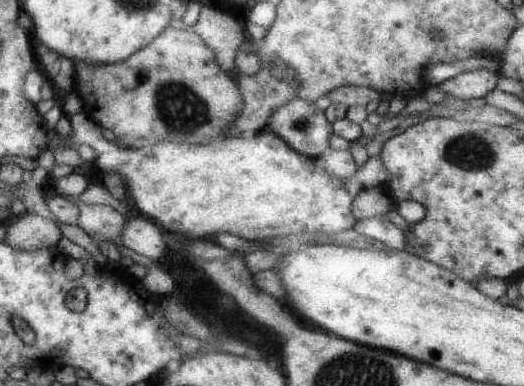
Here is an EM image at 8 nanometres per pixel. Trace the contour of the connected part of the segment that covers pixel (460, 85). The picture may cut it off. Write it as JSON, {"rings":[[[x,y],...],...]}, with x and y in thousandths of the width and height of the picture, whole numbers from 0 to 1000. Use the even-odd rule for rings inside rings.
{"rings":[[[910,179],[895,189],[876,189],[838,220],[842,236],[866,254],[887,262],[922,254],[945,228],[952,192],[947,184]]]}

